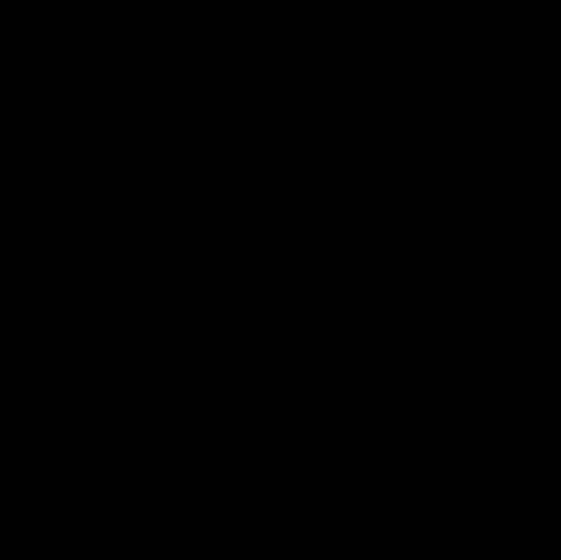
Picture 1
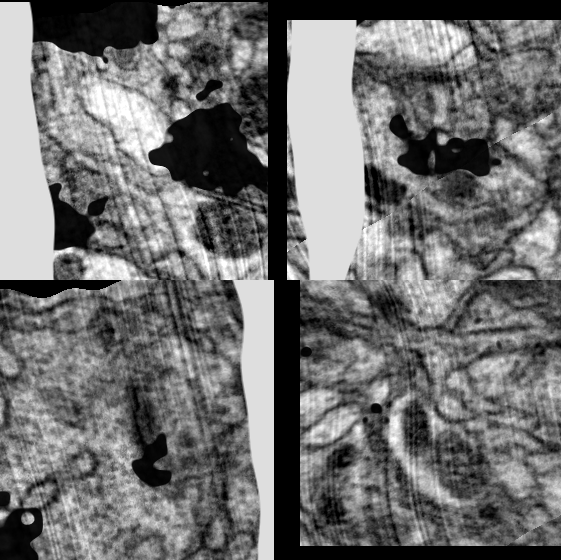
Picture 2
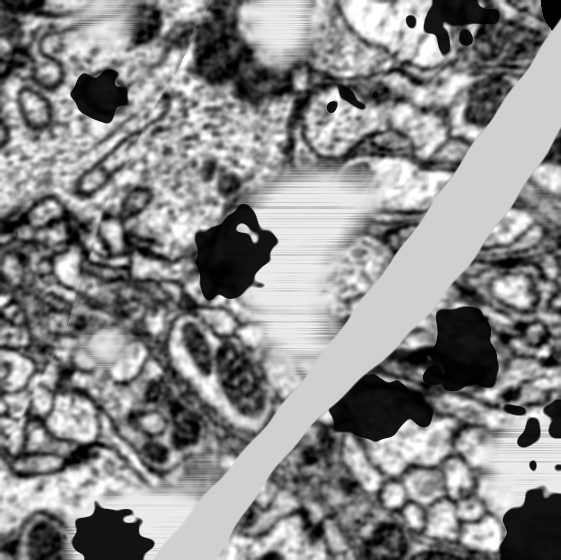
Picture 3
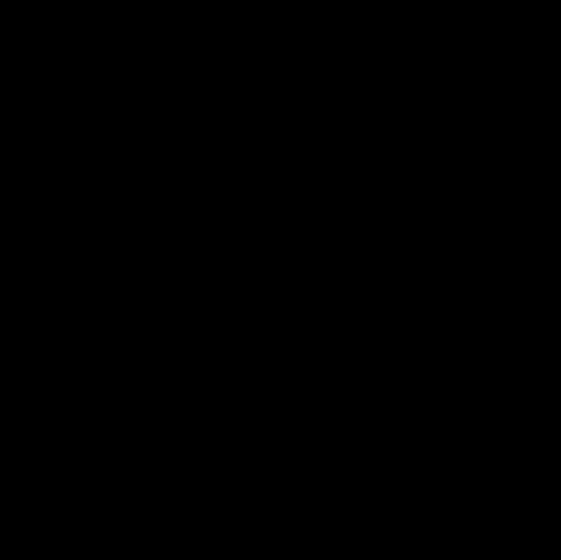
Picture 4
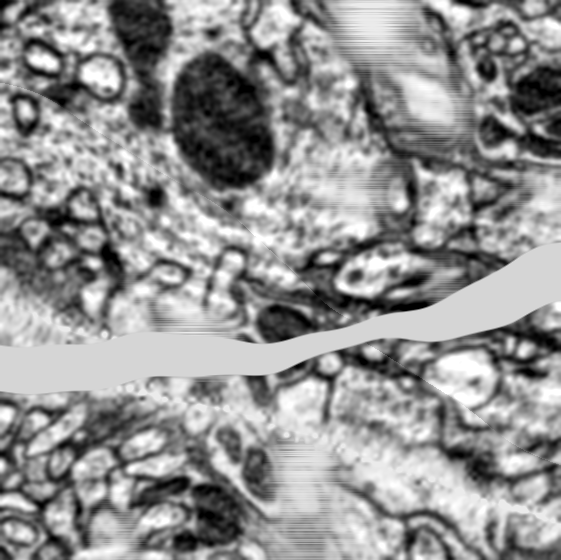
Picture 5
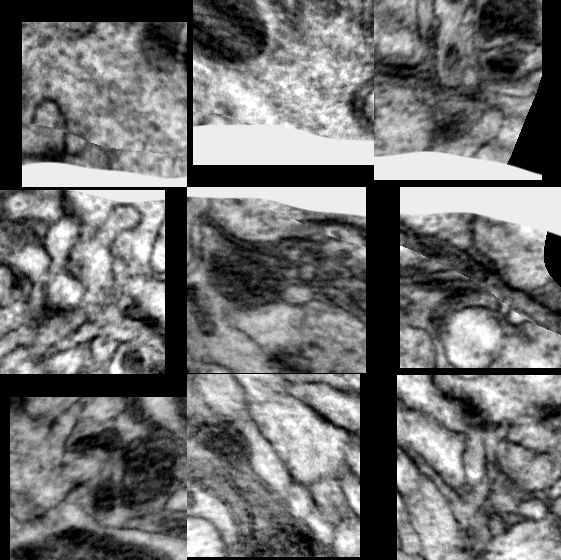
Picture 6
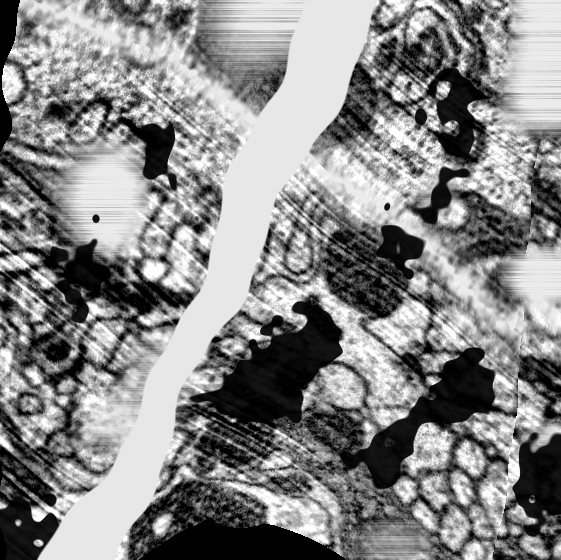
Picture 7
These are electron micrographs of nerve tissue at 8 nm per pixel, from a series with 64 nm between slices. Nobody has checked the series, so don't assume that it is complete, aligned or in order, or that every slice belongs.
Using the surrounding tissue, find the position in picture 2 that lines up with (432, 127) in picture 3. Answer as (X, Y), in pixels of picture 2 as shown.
(155, 232)

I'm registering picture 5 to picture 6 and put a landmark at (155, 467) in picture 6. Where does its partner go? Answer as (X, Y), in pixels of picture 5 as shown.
(226, 514)

